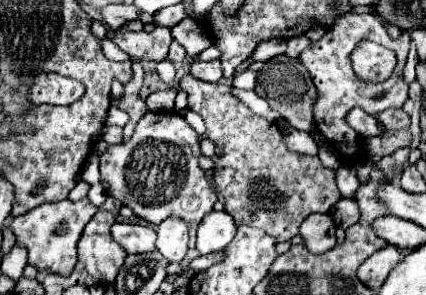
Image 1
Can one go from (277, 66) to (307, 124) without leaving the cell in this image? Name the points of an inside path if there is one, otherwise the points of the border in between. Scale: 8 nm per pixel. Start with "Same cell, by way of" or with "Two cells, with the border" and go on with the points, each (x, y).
Same cell, by way of (286, 98)

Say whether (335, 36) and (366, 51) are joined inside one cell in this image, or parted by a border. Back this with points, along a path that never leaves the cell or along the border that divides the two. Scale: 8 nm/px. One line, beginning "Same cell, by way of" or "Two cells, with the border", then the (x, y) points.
Two cells, with the border (394, 53), (390, 48), (378, 45), (373, 41), (361, 40), (350, 55)

